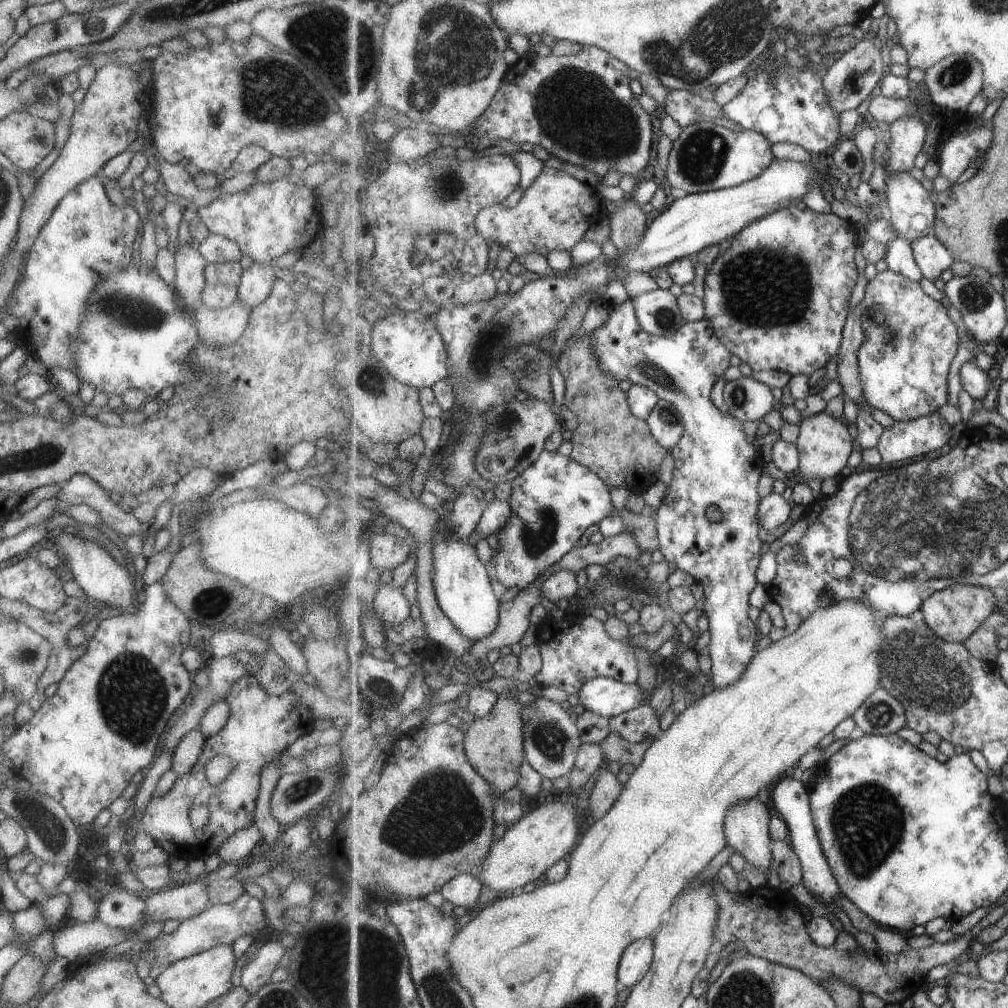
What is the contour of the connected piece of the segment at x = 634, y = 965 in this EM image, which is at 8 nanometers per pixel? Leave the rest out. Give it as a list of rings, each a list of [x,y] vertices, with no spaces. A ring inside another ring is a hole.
[[[646,937],[630,945],[623,956],[620,969],[622,988],[630,986],[634,989],[650,972],[655,961],[655,937]]]

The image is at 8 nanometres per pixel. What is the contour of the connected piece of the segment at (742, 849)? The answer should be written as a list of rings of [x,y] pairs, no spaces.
[[[759,797],[733,806],[727,814],[729,844],[752,864],[769,874],[776,840],[771,831],[772,812]]]

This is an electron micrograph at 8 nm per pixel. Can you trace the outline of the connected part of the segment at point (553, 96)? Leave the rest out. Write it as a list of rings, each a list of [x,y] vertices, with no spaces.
[[[585,45],[580,54],[570,56],[539,55],[530,51],[510,67],[493,105],[470,126],[471,135],[466,139],[466,144],[477,152],[474,157],[478,157],[500,140],[510,140],[519,145],[530,142],[540,144],[560,160],[586,167],[602,178],[610,170],[636,177],[650,164],[654,134],[652,116],[632,90],[632,78],[628,75],[630,69],[627,62],[596,46]]]

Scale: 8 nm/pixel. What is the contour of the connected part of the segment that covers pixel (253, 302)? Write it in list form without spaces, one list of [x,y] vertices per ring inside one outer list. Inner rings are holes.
[[[253,262],[247,270],[243,270],[240,284],[237,288],[237,300],[251,310],[266,300],[271,293],[276,276],[274,265],[263,265]]]

